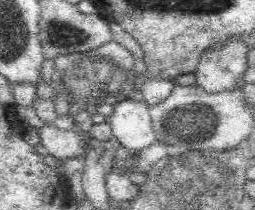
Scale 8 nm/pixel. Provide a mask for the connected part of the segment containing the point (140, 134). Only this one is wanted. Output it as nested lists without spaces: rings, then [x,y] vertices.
[[[133,93],[130,98],[121,95],[113,106],[114,111],[110,113],[107,121],[120,146],[130,153],[136,153],[157,143],[149,102],[140,98],[139,93]]]

